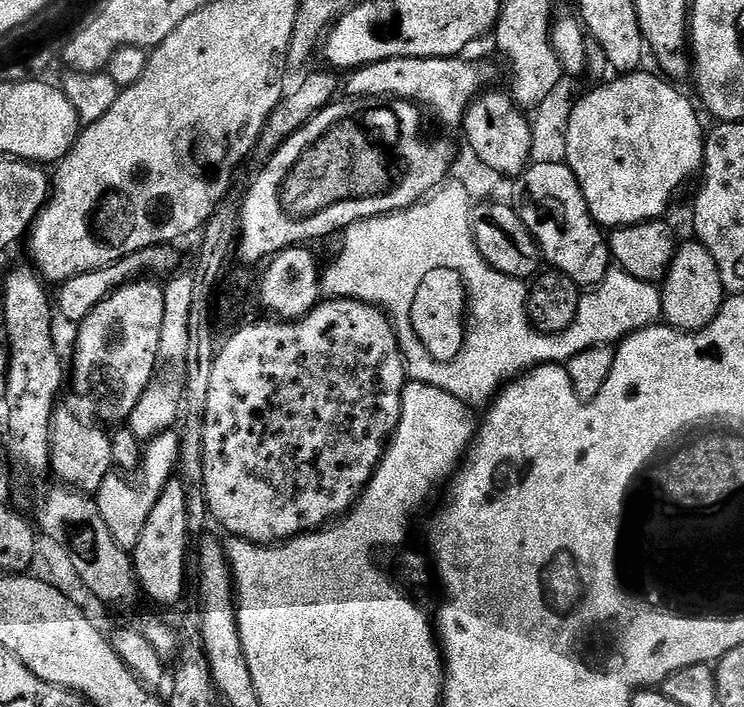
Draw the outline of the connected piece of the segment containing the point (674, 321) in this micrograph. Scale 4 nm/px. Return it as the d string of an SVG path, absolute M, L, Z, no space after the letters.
M699 242L691 243L681 243L677 247L676 256L668 267L668 275L662 281L663 319L671 327L681 328L683 332L699 332L720 313L720 307L726 299L724 283L712 252Z

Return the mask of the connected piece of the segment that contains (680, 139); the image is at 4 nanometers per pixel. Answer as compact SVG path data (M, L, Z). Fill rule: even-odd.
M646 70L631 72L628 75L617 75L617 80L612 80L609 84L604 84L601 88L596 88L593 92L588 92L584 97L582 95L575 101L572 113L569 118L568 133L566 138L566 161L567 167L576 176L576 183L580 185L580 189L584 191L584 197L588 203L588 212L591 219L597 225L603 226L605 229L625 228L631 224L644 224L647 220L661 219L668 208L668 203L672 200L672 195L687 182L688 176L692 176L701 171L704 163L704 141L706 139L706 128L700 125L700 120L696 117L697 105L687 100L682 93L679 92L675 83L669 82L663 75L655 74L651 76Z

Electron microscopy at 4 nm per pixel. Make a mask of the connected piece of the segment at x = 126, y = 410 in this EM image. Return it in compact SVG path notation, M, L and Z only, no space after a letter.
M129 281L92 308L86 319L79 323L76 357L72 364L70 360L70 380L76 383L80 392L104 396L95 408L101 421L112 423L112 426L123 425L132 415L134 406L138 406L138 398L142 398L156 372L164 310L165 294L161 283Z

